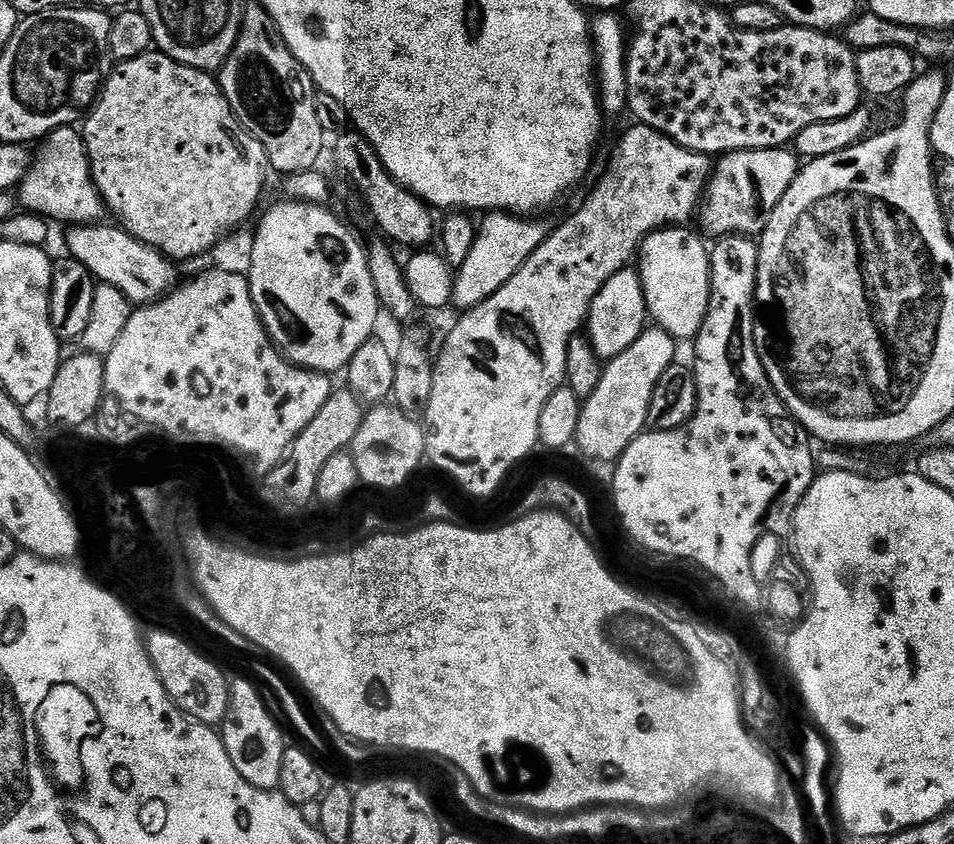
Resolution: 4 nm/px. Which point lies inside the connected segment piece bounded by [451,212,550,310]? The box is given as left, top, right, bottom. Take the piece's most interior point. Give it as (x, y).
(504, 241)

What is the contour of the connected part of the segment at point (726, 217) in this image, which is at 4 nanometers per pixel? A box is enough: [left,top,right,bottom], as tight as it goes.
[698,147,798,237]

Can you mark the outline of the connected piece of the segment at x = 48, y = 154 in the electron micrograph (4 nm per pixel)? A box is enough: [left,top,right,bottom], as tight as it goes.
[18,126,106,226]

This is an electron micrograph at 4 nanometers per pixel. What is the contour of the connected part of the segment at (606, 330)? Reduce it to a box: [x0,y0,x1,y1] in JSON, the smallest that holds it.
[586,266,649,362]

